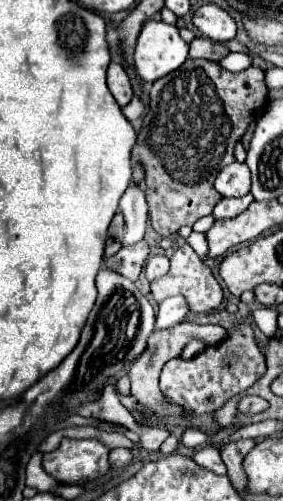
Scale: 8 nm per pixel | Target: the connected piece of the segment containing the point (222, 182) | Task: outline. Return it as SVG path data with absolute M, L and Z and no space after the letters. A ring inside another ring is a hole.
M240 162L224 166L222 172L218 174L214 186L224 198L248 194L250 192L250 170L248 170L248 166L240 164Z

